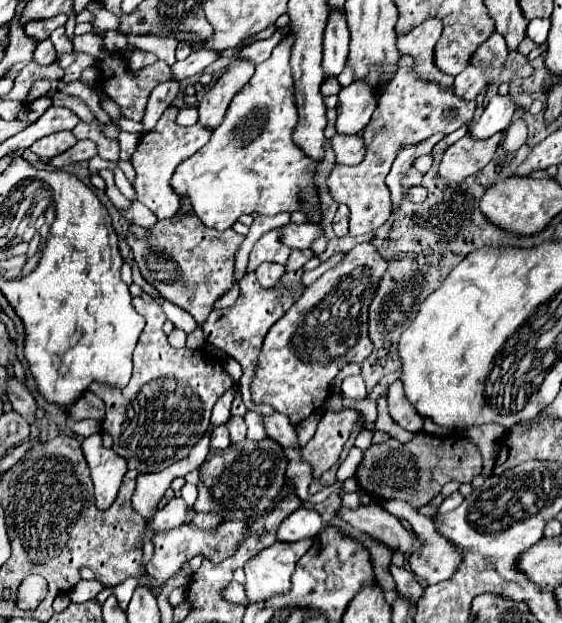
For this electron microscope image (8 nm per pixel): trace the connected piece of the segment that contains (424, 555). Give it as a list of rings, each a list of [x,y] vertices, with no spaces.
[[[388,501],[384,503],[384,509],[390,511],[396,517],[404,517],[414,527],[416,535],[422,539],[422,549],[410,555],[410,569],[424,579],[428,585],[440,583],[458,569],[458,563],[462,563],[462,555],[434,531],[434,523],[430,517],[420,515],[414,507],[402,501]]]

